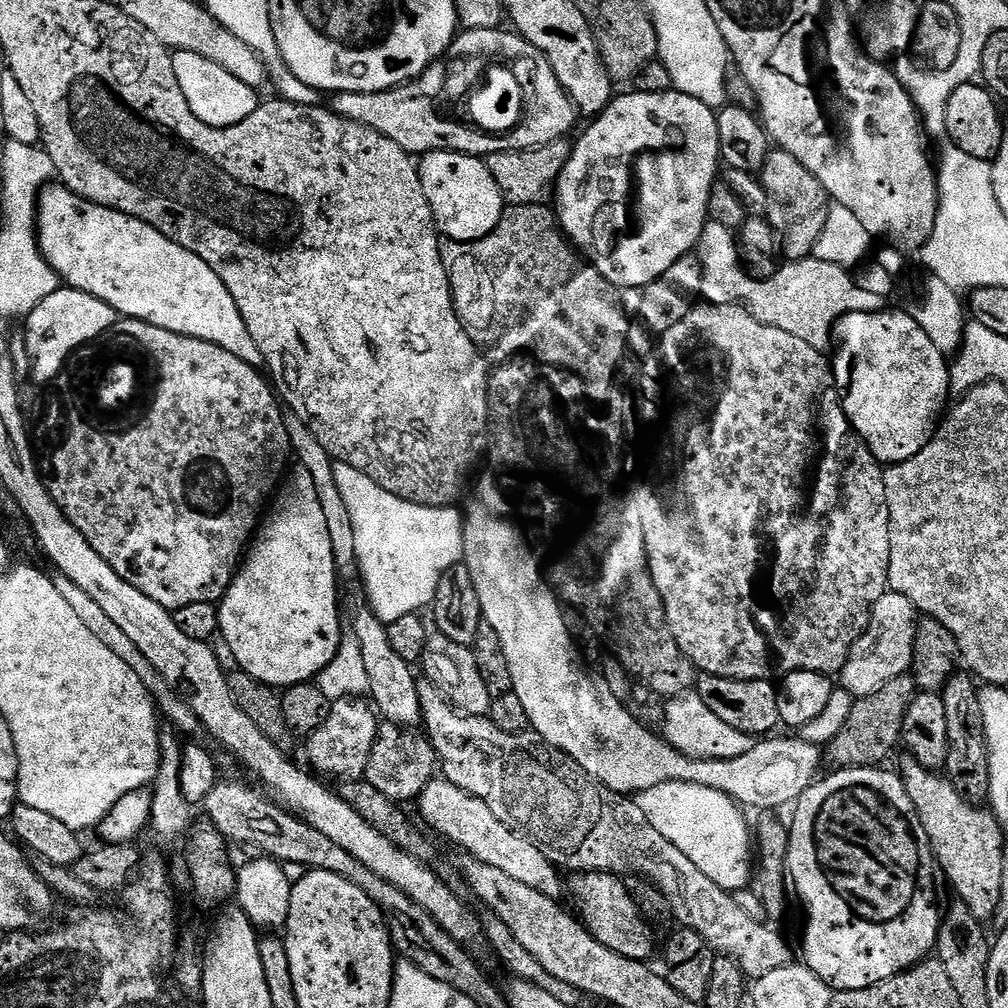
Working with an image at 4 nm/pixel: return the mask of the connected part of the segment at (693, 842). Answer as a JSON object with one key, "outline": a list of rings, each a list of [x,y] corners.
{"outline":[[[666,782],[650,790],[639,793],[635,802],[642,814],[666,838],[674,842],[710,882],[722,886],[726,892],[739,893],[739,888],[747,889],[754,875],[750,853],[750,824],[744,821],[745,813],[735,800],[718,790],[686,782]]]}

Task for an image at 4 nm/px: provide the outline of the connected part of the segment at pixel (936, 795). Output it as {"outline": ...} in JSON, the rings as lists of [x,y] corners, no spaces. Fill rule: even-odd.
{"outline":[[[904,758],[898,772],[910,794],[910,802],[914,802],[939,871],[956,891],[955,899],[966,905],[981,922],[991,921],[998,910],[1002,862],[1006,859],[1006,852],[1002,850],[1006,838],[996,817],[991,811],[984,809],[983,812],[980,809],[983,807],[963,800],[951,780],[939,771],[923,768],[917,760]]]}

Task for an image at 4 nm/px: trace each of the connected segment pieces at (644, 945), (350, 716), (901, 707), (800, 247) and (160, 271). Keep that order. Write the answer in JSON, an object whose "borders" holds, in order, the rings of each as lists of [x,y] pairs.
{"borders":[[[[578,872],[571,879],[567,881],[566,892],[569,897],[572,895],[571,907],[584,929],[602,942],[602,946],[614,950],[614,954],[622,954],[622,958],[651,961],[656,948],[652,941],[653,929],[624,889],[623,879],[610,872]]],[[[360,698],[331,701],[328,717],[307,737],[308,760],[313,764],[311,767],[321,777],[363,777],[364,761],[368,759],[372,743],[376,740],[376,731],[378,728],[377,721],[372,721],[373,713],[370,711],[369,705],[367,703],[364,705],[364,702]]],[[[911,675],[899,676],[882,690],[878,690],[869,696],[859,697],[853,703],[850,710],[850,718],[846,718],[846,723],[838,734],[826,745],[826,760],[833,765],[833,769],[842,768],[874,768],[885,763],[884,759],[895,750],[896,744],[902,740],[902,722],[910,702],[916,696],[918,689],[916,681]]],[[[779,150],[769,151],[758,175],[761,186],[766,190],[762,212],[779,237],[783,259],[796,261],[811,257],[814,242],[818,242],[818,234],[822,234],[822,226],[826,226],[830,203],[822,182],[818,182],[818,178],[814,178],[814,174],[810,174],[810,170],[798,162],[798,158]]],[[[52,182],[41,188],[36,202],[36,234],[41,254],[67,287],[94,294],[94,298],[106,302],[121,317],[146,320],[154,326],[162,326],[162,330],[217,344],[222,350],[230,350],[234,358],[242,358],[242,362],[253,366],[261,363],[260,351],[254,346],[254,340],[242,322],[242,314],[234,298],[230,298],[230,290],[226,290],[222,278],[218,278],[198,254],[190,254],[190,250],[170,242],[170,238],[154,230],[154,226],[90,202],[63,184]]]]}

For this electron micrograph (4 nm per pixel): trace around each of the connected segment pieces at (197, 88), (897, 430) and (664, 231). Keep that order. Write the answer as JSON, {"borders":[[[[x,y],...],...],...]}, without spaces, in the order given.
{"borders":[[[[173,51],[171,55],[174,78],[178,78],[178,86],[186,98],[190,110],[202,122],[215,128],[225,128],[234,126],[238,122],[250,118],[250,114],[254,114],[258,103],[257,89],[246,86],[246,82],[238,82],[238,78],[234,78],[234,74],[222,70],[222,66],[217,66],[207,58],[202,58],[202,54]]],[[[904,312],[854,313],[836,321],[831,331],[830,363],[840,392],[840,404],[852,429],[872,451],[881,465],[901,464],[932,440],[942,419],[942,413],[949,407],[950,364],[941,345],[922,330],[915,315]]],[[[628,90],[625,96],[617,95],[612,99],[607,108],[589,123],[592,125],[581,134],[580,141],[571,145],[568,161],[554,187],[554,201],[556,200],[554,216],[565,237],[579,249],[588,263],[593,264],[600,271],[602,278],[615,284],[617,289],[639,288],[643,290],[660,275],[665,274],[670,266],[695,249],[701,234],[704,233],[704,226],[709,221],[710,190],[718,182],[716,167],[721,167],[722,164],[716,117],[717,113],[714,111],[713,105],[704,104],[698,98],[690,98],[690,94],[682,94],[675,90],[658,94],[642,94],[635,90]]]]}

